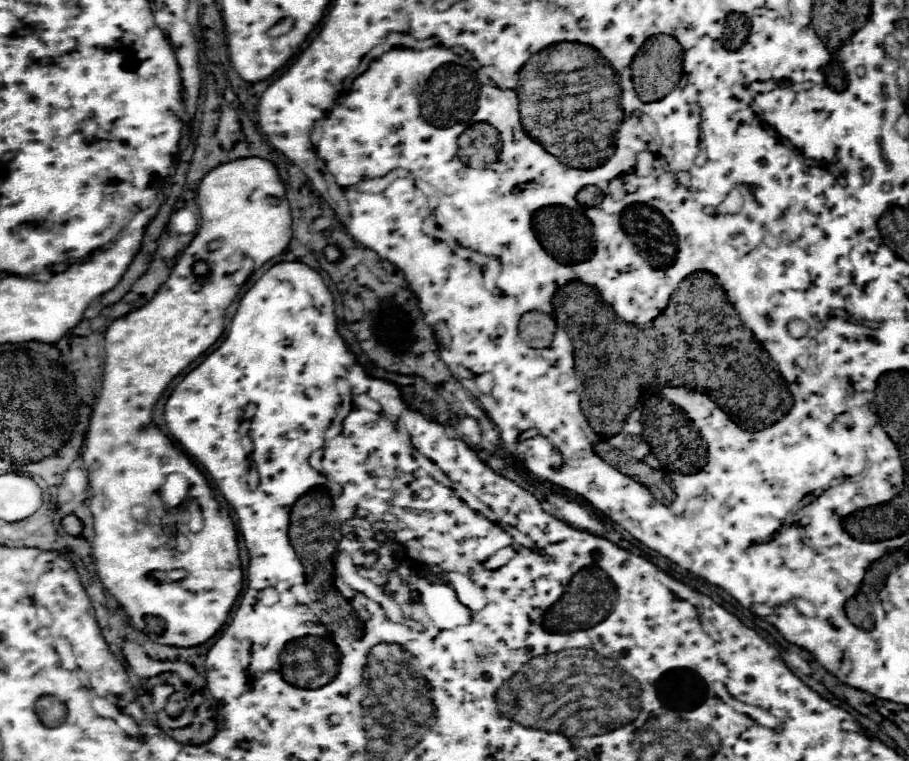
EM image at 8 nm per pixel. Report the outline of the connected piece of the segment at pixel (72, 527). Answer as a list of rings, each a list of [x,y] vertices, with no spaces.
[[[68,514],[68,516],[64,516],[62,518],[62,528],[64,528],[64,532],[66,534],[70,534],[70,536],[82,536],[82,530],[84,530],[84,524],[82,524],[82,520],[78,518],[78,516],[74,516],[74,514]]]

